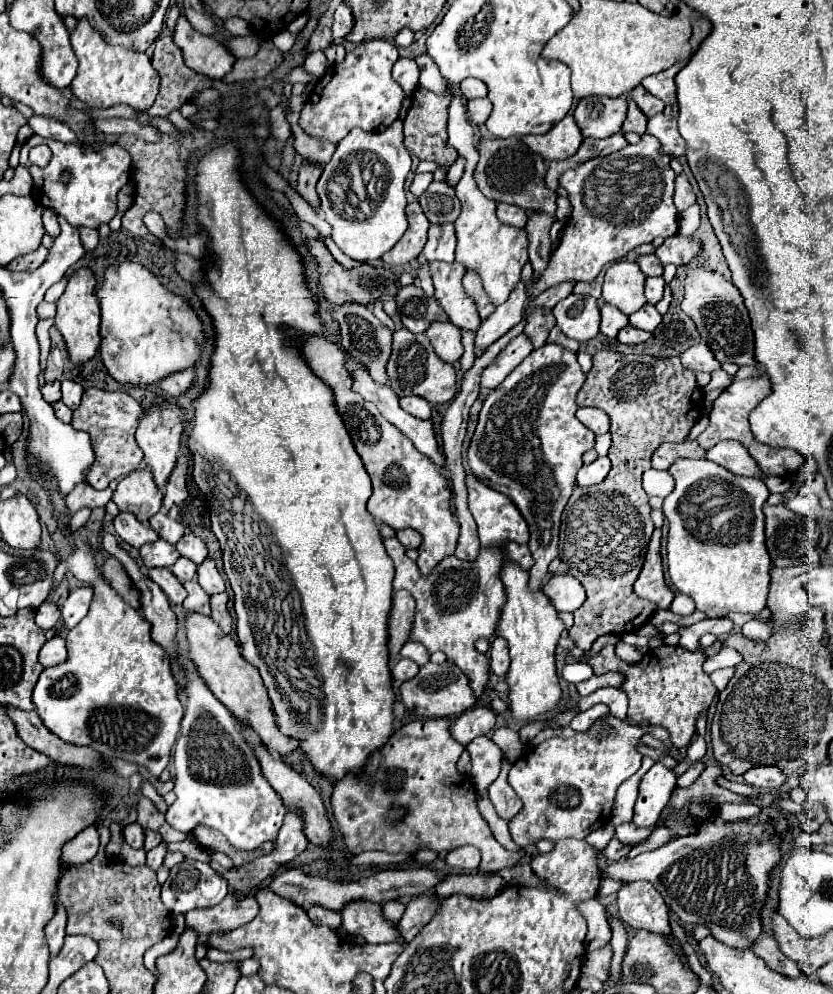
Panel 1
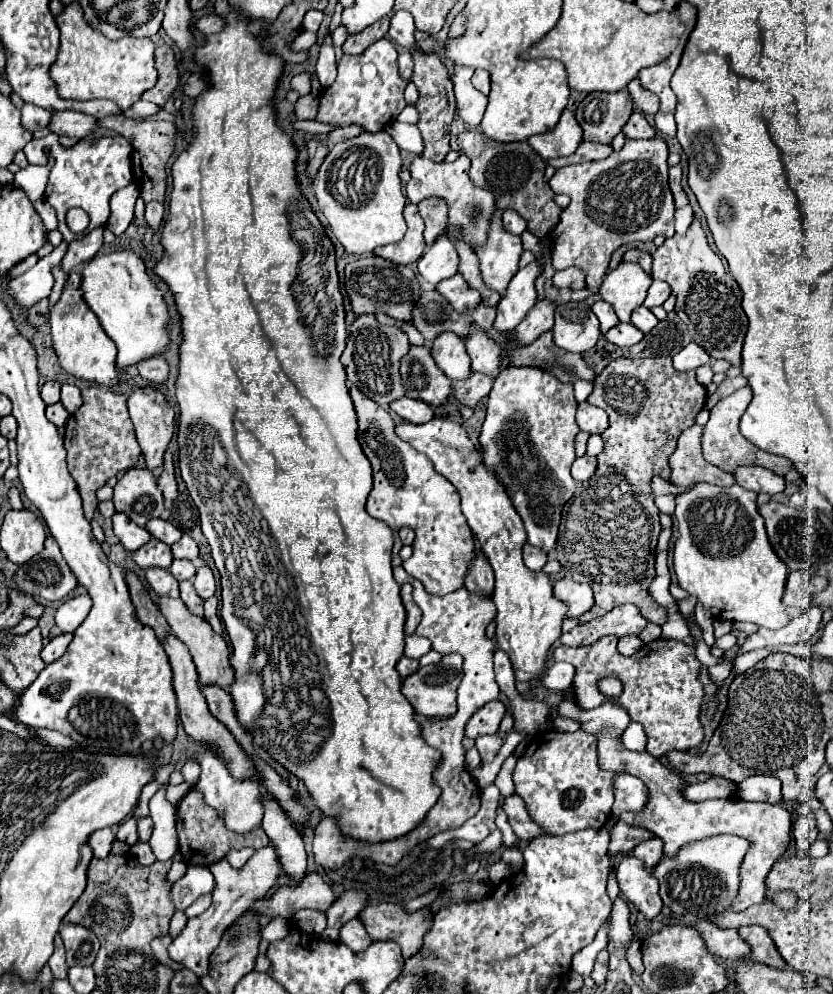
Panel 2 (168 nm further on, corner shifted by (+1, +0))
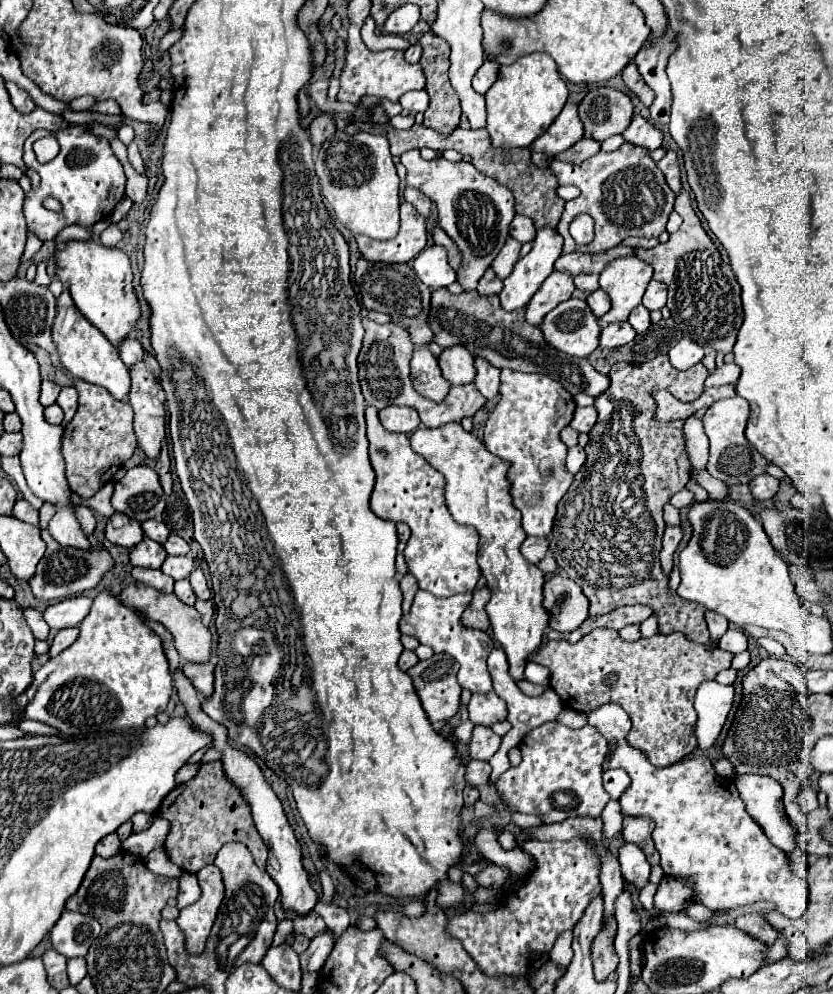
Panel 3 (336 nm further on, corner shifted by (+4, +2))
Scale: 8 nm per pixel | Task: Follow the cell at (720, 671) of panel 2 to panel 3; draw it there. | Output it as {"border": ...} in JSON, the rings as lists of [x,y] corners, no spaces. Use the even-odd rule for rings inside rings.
{"border":[[[717,681],[701,683],[695,695],[695,709],[699,713],[695,737],[699,753],[695,759],[679,761],[665,769],[657,769],[639,749],[625,743],[631,719],[623,707],[607,703],[585,715],[589,725],[603,731],[609,743],[617,743],[617,749],[605,759],[603,767],[621,767],[629,773],[631,785],[619,797],[621,811],[623,815],[651,817],[655,821],[651,837],[667,877],[693,883],[695,899],[713,911],[769,899],[777,905],[781,915],[799,919],[809,905],[809,887],[805,879],[791,871],[787,855],[765,837],[763,829],[745,811],[737,787],[731,785],[731,779],[719,777],[707,757],[707,751],[715,745],[727,721],[733,699],[733,687],[719,685]]]}

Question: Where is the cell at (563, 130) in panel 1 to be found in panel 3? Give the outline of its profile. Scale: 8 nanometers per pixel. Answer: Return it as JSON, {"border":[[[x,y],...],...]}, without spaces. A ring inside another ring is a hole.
{"border":[[[567,103],[559,113],[559,117],[551,123],[551,127],[539,139],[535,139],[531,151],[555,157],[561,151],[575,145],[581,137],[583,137],[583,123],[577,115],[577,105]]]}

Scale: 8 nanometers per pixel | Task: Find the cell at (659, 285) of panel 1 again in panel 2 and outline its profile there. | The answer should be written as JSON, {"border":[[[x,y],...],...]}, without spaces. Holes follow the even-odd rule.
{"border":[[[652,281],[650,289],[648,289],[648,295],[646,295],[646,301],[644,301],[644,307],[652,309],[656,305],[662,305],[668,299],[670,293],[672,291],[670,291],[668,283],[664,283],[664,281]]]}

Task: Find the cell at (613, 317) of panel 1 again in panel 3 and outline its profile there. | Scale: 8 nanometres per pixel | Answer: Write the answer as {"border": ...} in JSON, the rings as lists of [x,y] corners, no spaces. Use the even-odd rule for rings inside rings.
{"border":[[[597,289],[593,291],[589,297],[587,297],[587,305],[591,307],[591,311],[595,313],[595,317],[603,317],[607,311],[609,311],[609,295],[603,291],[603,289]]]}

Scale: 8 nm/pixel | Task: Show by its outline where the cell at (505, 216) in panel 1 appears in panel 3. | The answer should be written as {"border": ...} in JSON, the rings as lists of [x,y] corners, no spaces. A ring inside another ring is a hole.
{"border":[[[515,215],[513,223],[511,223],[511,237],[517,239],[519,243],[527,243],[535,239],[535,225],[529,217],[523,215]]]}

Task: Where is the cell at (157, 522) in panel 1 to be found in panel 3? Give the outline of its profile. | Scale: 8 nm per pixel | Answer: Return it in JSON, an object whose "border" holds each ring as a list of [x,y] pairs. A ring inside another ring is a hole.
{"border":[[[155,519],[143,521],[141,527],[143,527],[145,537],[149,537],[149,539],[153,539],[153,541],[157,541],[157,543],[165,543],[167,537],[169,537],[169,529],[165,527],[165,523],[159,523],[159,521],[155,521]]]}

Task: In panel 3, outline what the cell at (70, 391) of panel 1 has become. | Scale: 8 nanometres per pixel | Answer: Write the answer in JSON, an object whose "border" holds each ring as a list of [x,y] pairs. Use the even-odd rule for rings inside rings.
{"border":[[[63,387],[59,397],[57,397],[57,405],[63,409],[63,413],[65,413],[63,425],[67,425],[77,411],[77,391],[75,391],[75,387]]]}

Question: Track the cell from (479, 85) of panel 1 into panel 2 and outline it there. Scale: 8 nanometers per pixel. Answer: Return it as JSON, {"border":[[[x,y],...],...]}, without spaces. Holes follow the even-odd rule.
{"border":[[[482,69],[474,71],[472,85],[474,85],[474,87],[480,91],[480,93],[488,95],[488,91],[490,91],[490,73],[488,73],[488,71],[482,71]]]}

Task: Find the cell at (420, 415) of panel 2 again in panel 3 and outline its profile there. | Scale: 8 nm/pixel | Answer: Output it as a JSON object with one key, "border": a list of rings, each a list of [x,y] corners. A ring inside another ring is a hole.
{"border":[[[395,405],[381,409],[379,419],[381,419],[381,425],[387,431],[391,431],[391,433],[407,433],[407,435],[411,435],[421,423],[415,409],[395,407]]]}

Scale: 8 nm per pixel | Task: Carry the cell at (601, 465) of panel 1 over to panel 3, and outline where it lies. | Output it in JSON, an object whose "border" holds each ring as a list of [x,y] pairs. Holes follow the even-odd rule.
{"border":[[[579,445],[569,447],[569,451],[567,451],[567,469],[571,473],[577,473],[583,467],[583,463],[585,463],[585,449],[579,447]]]}

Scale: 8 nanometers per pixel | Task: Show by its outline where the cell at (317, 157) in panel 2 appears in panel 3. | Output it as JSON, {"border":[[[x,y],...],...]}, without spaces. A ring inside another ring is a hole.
{"border":[[[319,115],[313,123],[311,123],[311,127],[309,127],[309,131],[311,131],[311,141],[313,141],[313,145],[321,145],[327,137],[331,137],[335,131],[337,131],[337,127],[335,127],[335,121],[329,117],[329,115]]]}

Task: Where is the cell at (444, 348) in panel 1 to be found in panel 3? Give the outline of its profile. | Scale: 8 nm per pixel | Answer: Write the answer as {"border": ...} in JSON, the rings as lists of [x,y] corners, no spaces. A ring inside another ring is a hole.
{"border":[[[465,347],[445,349],[439,357],[439,367],[443,371],[443,377],[453,385],[473,383],[475,379],[475,357]]]}

